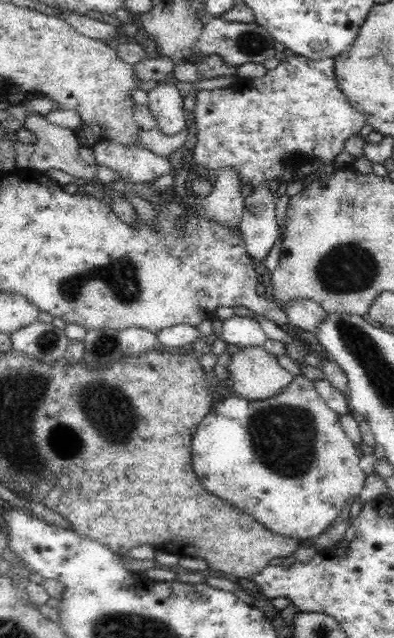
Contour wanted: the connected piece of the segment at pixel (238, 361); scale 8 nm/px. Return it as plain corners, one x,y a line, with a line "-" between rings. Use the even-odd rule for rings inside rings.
263,348
242,349
229,361
229,387
235,396
249,401
266,401
281,395
283,389
291,385
293,377
290,373

